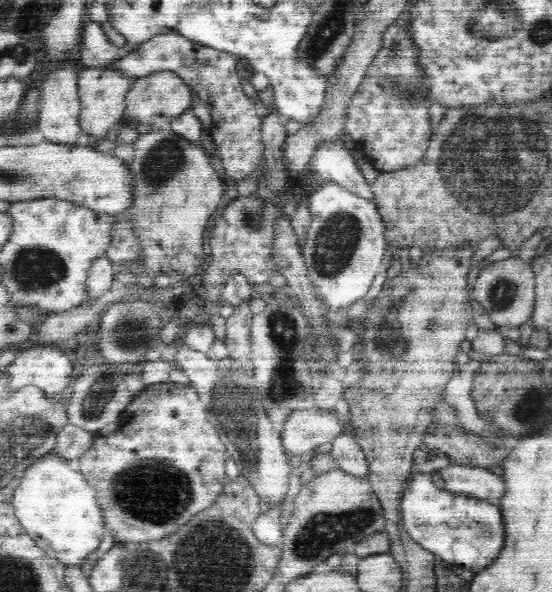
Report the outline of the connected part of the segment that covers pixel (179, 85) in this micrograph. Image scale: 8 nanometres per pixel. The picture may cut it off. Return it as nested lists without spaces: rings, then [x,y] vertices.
[[[170,71],[154,72],[133,81],[126,97],[126,112],[132,120],[140,124],[148,124],[154,130],[170,129],[170,122],[181,112],[192,106],[192,89],[175,73]]]

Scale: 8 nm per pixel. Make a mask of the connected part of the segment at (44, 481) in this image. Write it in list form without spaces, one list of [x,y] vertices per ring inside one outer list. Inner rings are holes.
[[[54,453],[44,455],[44,458],[39,458],[24,471],[24,476],[21,476],[20,483],[16,486],[10,502],[13,505],[15,516],[32,540],[35,540],[35,543],[49,557],[59,560],[62,564],[80,565],[88,554],[98,548],[103,535],[106,534],[104,516],[98,506],[95,491],[80,471],[70,468],[66,459]]]

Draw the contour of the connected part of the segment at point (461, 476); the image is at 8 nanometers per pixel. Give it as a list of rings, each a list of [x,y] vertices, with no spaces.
[[[450,463],[439,472],[444,480],[444,488],[454,495],[471,495],[496,506],[504,496],[503,478],[490,472],[486,467],[468,467]]]

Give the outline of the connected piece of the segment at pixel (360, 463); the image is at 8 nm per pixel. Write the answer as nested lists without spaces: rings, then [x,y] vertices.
[[[343,433],[333,442],[331,455],[337,460],[338,468],[352,476],[368,477],[366,455],[355,439],[355,435]]]

